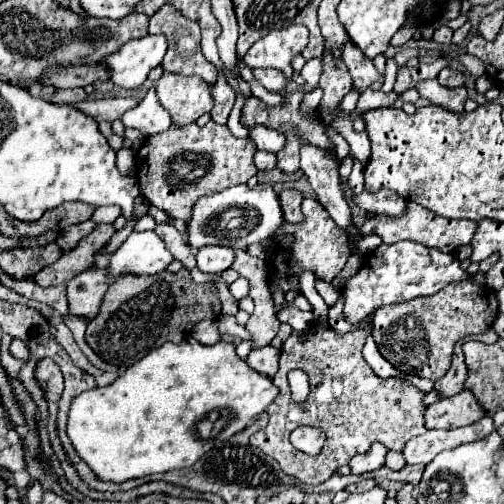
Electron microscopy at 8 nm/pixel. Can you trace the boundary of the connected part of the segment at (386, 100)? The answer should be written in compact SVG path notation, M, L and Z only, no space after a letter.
M365 89L359 97L357 103L357 113L365 113L371 109L379 109L379 107L391 107L395 103L397 95L395 93L383 93L383 91L375 91L375 89Z

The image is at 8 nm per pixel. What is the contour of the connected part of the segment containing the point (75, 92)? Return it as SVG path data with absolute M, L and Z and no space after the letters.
M59 89L51 97L51 101L59 103L59 105L63 105L63 103L75 103L75 101L83 101L83 99L87 99L87 93L83 89Z

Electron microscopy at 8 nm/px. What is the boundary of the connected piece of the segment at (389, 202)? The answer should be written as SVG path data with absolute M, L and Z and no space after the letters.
M363 191L361 195L353 197L355 205L363 211L375 211L375 213L387 213L387 215L403 215L405 201L395 191Z

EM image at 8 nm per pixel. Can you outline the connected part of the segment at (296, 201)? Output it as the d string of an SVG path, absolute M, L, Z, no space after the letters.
M283 189L283 193L279 195L283 219L287 223L299 223L299 219L303 217L301 201L303 201L303 195L299 191L295 191L295 189Z

